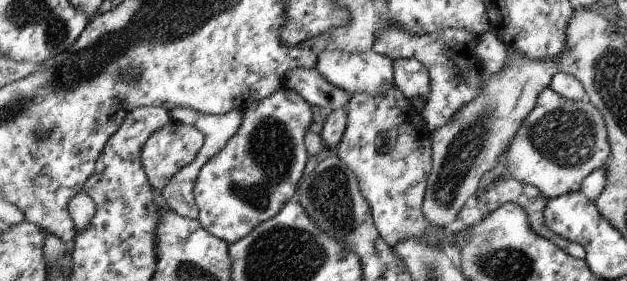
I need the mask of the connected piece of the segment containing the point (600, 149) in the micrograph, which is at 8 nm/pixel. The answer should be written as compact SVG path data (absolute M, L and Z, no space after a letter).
M549 86L534 99L535 107L507 149L508 174L522 184L537 188L549 200L579 191L586 177L605 167L609 160L609 130L605 118L588 100L566 99Z

